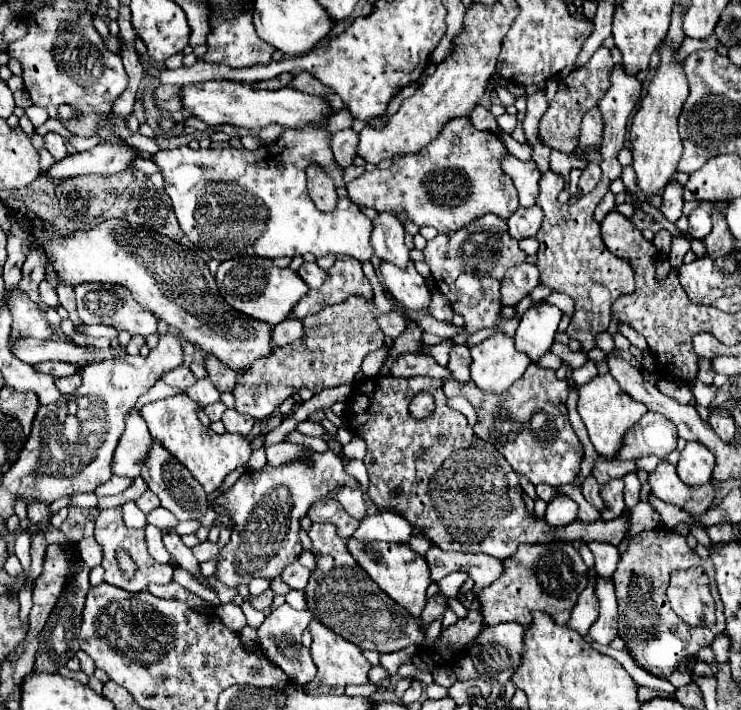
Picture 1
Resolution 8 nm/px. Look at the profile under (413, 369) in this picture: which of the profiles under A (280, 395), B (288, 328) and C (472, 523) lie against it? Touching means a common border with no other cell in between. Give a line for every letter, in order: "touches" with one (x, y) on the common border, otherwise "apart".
A: apart
B: apart
C: touches (417, 376)

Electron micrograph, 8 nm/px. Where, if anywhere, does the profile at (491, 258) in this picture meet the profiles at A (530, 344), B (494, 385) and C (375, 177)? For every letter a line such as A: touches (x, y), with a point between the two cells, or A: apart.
A: touches (516, 328)
B: touches (506, 334)
C: touches (473, 220)

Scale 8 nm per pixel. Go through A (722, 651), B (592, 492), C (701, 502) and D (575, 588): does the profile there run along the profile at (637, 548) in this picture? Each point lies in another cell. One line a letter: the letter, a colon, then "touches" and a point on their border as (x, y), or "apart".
A: touches (716, 637)
B: apart
C: apart
D: apart

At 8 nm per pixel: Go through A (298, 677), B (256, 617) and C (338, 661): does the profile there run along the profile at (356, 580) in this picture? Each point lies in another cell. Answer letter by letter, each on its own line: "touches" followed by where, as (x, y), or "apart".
A: touches (310, 613)
B: apart
C: touches (337, 634)

